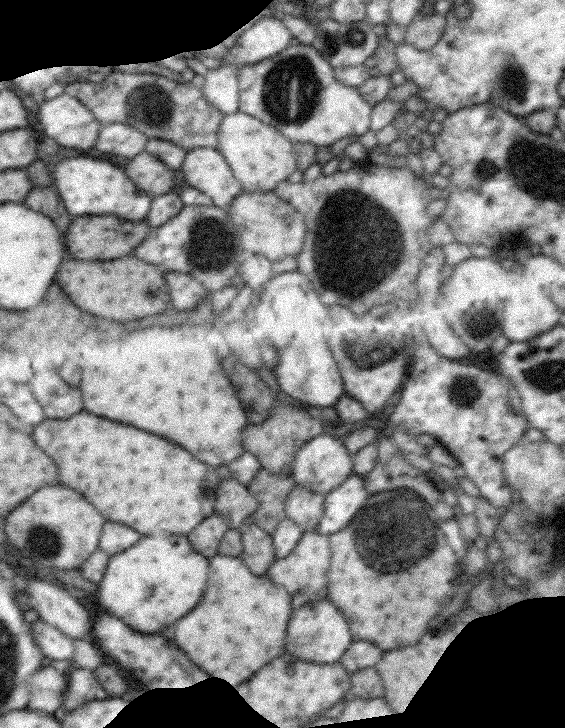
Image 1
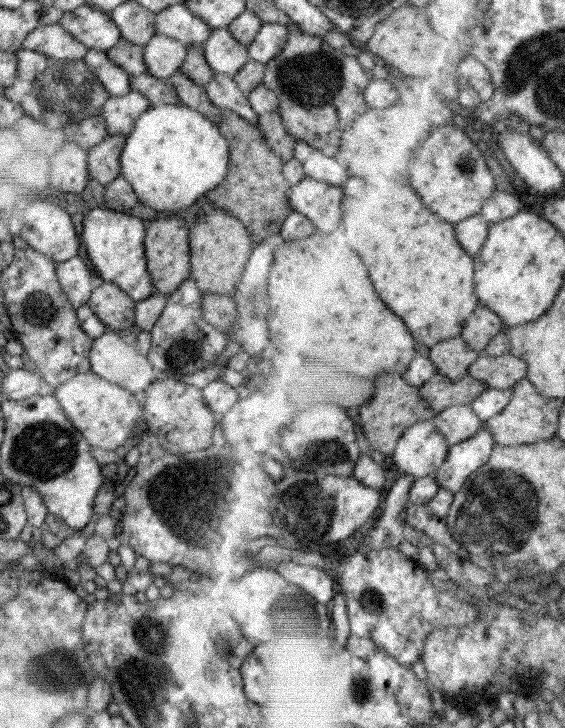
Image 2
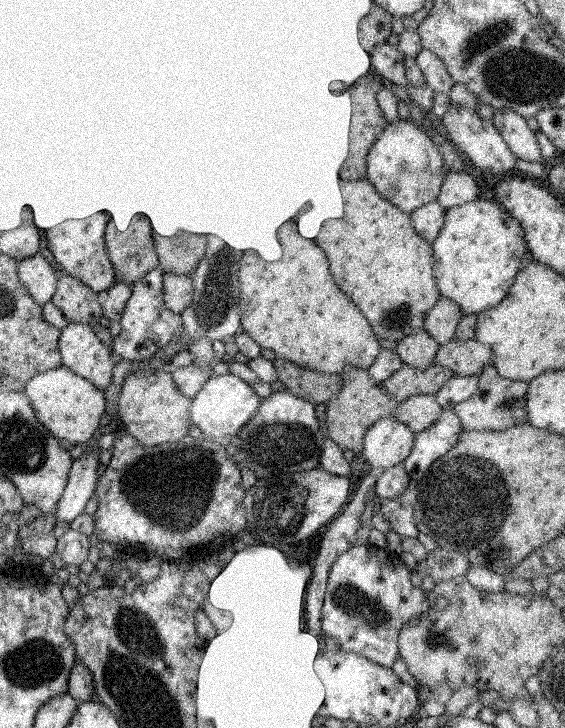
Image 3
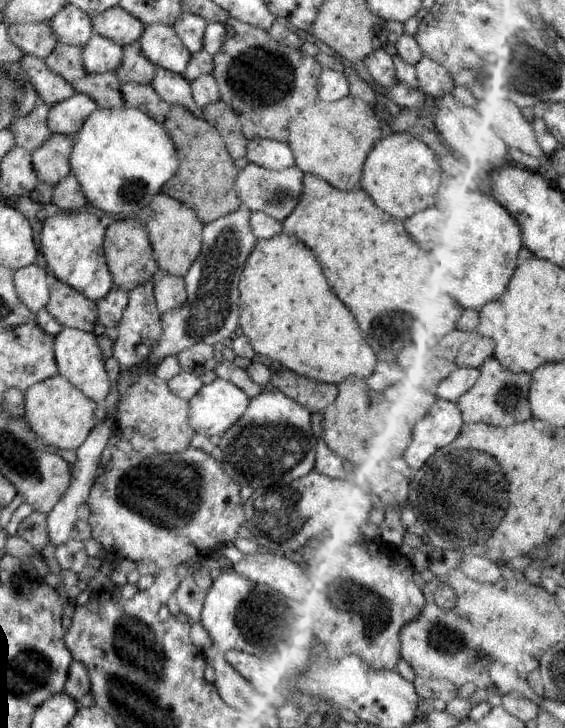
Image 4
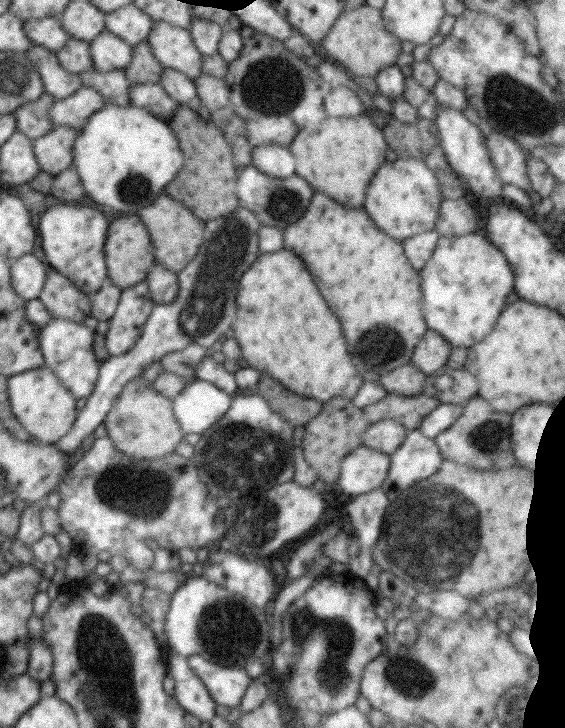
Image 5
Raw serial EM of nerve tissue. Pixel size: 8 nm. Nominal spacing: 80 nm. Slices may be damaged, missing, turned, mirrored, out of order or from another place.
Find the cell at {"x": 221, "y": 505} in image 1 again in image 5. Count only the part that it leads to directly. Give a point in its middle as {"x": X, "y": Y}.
{"x": 406, "y": 381}

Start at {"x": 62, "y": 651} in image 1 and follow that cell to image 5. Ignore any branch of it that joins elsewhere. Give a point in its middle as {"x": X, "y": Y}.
{"x": 509, "y": 160}

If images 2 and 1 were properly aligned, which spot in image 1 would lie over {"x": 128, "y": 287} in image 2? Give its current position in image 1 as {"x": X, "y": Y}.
{"x": 136, "y": 191}

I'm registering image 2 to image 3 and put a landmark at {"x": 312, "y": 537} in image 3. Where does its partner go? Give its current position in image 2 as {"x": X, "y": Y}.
{"x": 339, "y": 543}

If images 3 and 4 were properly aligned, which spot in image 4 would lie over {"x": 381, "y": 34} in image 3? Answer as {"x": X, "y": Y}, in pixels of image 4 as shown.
{"x": 379, "y": 40}

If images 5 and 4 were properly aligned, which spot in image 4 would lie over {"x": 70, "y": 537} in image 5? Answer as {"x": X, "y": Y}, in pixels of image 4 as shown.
{"x": 96, "y": 544}

